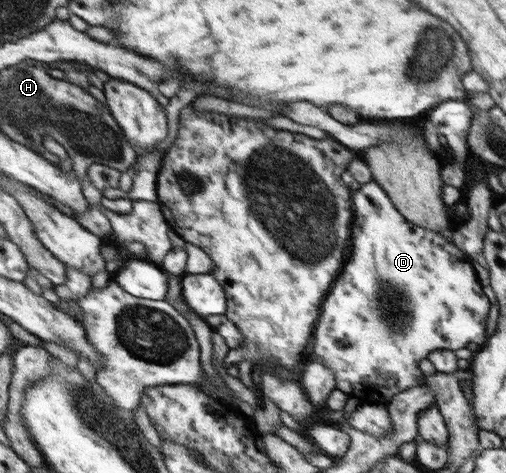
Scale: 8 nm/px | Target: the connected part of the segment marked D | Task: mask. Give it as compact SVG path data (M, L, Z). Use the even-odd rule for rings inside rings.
M373 180L362 184L354 194L355 203L355 240L353 240L353 256L351 260L345 264L339 280L335 282L335 288L331 290L331 296L327 296L325 304L323 304L323 312L319 318L319 328L315 330L315 350L314 354L323 361L323 365L327 367L337 379L337 388L345 392L351 397L357 398L362 404L381 404L386 405L394 399L396 394L426 384L426 378L419 368L421 360L429 360L429 355L434 350L447 348L449 350L461 350L467 348L467 344L475 342L481 347L487 342L485 334L487 334L487 318L489 318L489 298L483 293L483 285L479 282L479 276L471 263L472 258L463 252L454 242L452 243L445 235L419 227L411 223L399 209L394 205L388 192Z

